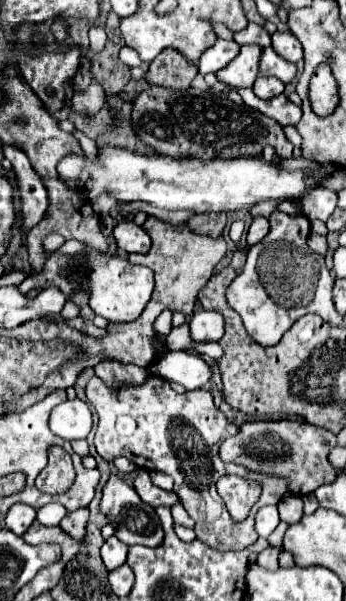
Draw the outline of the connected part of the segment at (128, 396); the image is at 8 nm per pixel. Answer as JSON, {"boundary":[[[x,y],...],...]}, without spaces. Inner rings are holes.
{"boundary":[[[93,376],[91,382],[87,384],[87,400],[93,404],[99,416],[99,424],[95,432],[97,454],[107,462],[115,460],[117,456],[127,456],[139,468],[159,470],[173,476],[175,494],[179,496],[179,502],[189,512],[189,516],[195,520],[197,538],[215,550],[227,552],[227,550],[243,550],[251,546],[257,540],[257,532],[253,528],[253,518],[257,510],[267,504],[279,504],[279,500],[289,492],[287,478],[249,472],[251,478],[263,484],[261,498],[251,510],[247,522],[239,522],[239,526],[231,522],[231,516],[227,514],[223,500],[215,490],[215,482],[225,472],[231,472],[231,466],[227,466],[219,458],[219,446],[225,438],[235,436],[239,432],[239,426],[229,422],[227,416],[219,408],[215,408],[213,396],[205,388],[177,394],[161,378],[149,376],[149,380],[141,386],[127,386],[115,392],[103,386],[103,382]],[[209,498],[217,500],[223,510],[213,524],[207,524],[207,518],[205,518],[205,508]]]}

